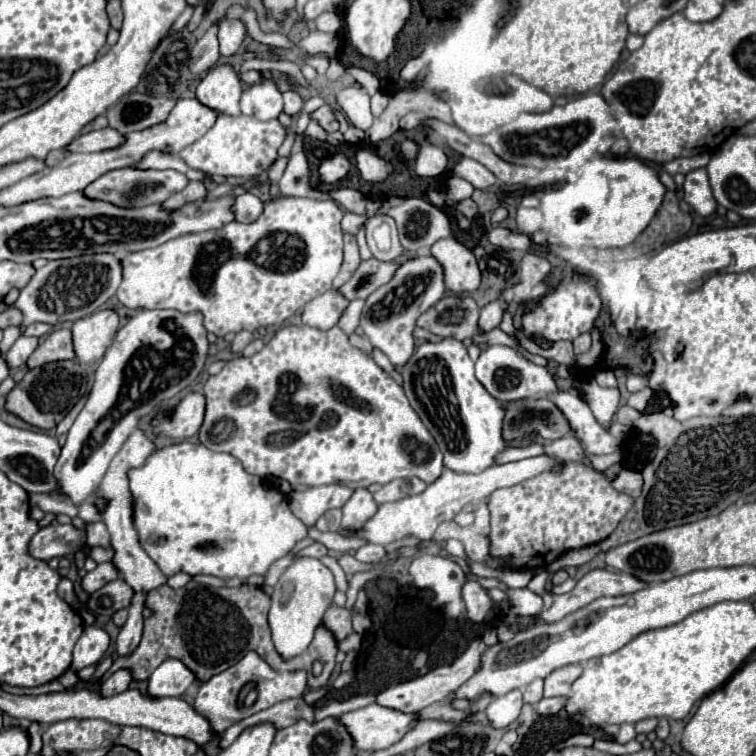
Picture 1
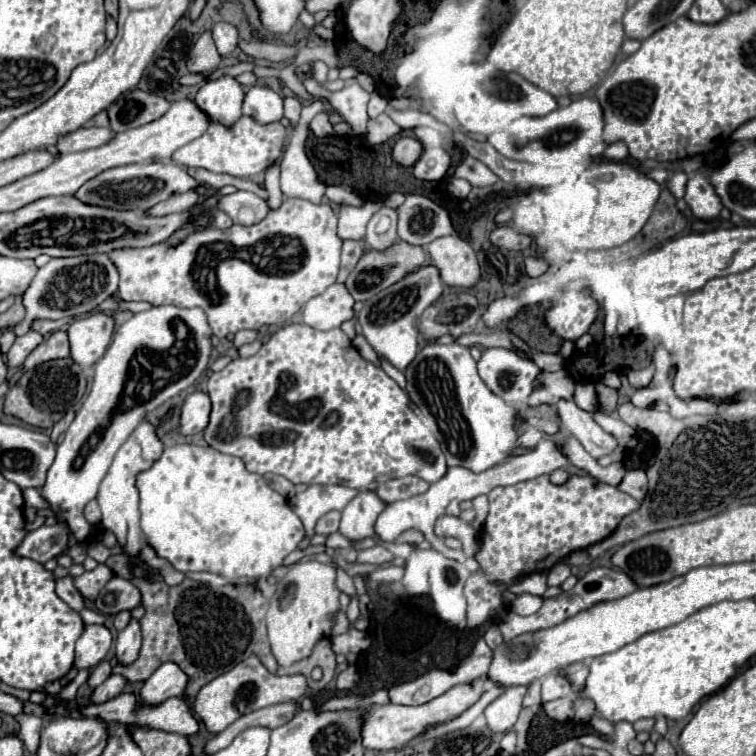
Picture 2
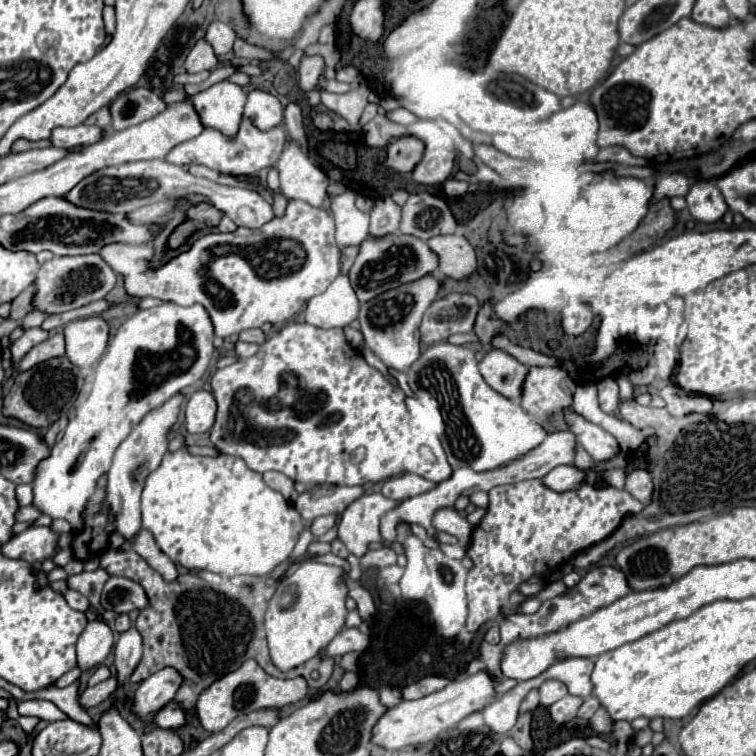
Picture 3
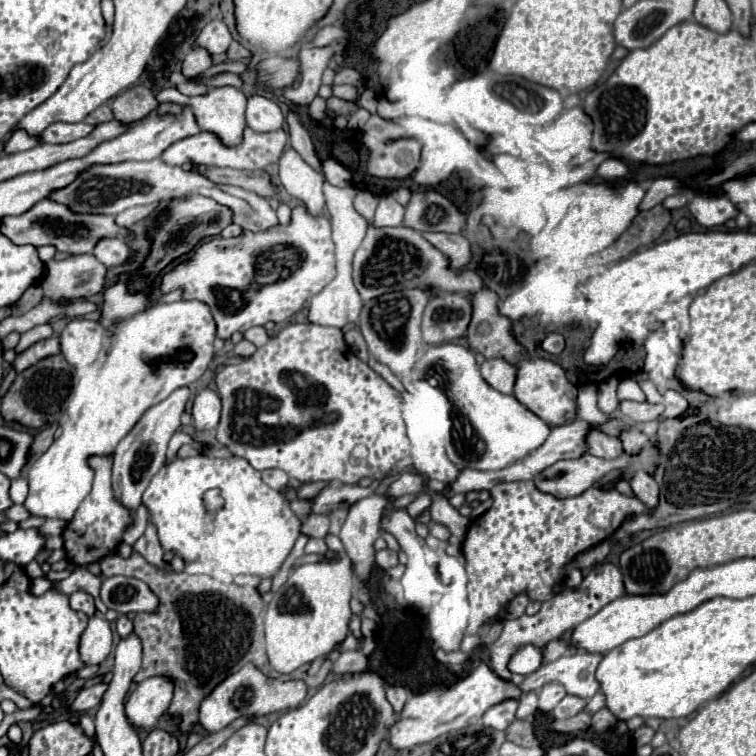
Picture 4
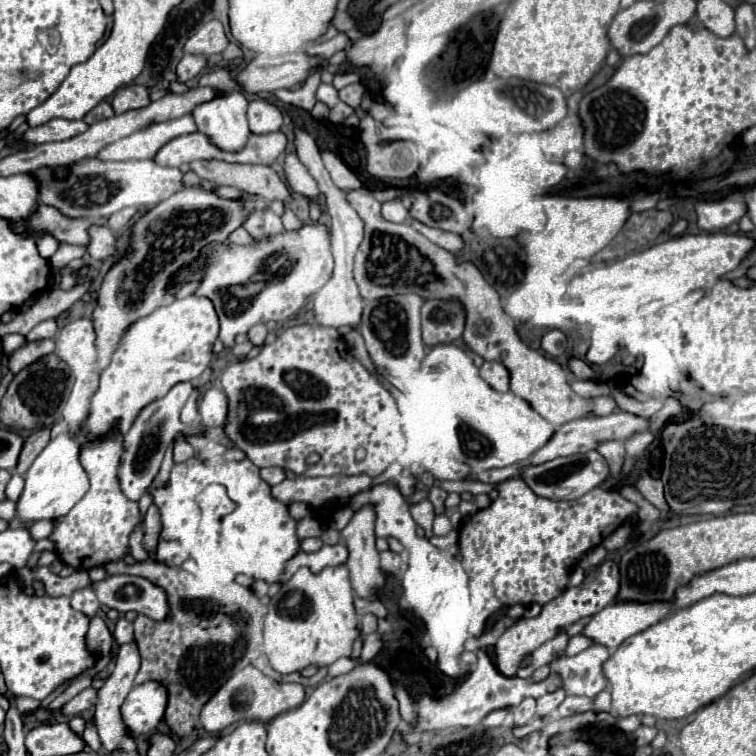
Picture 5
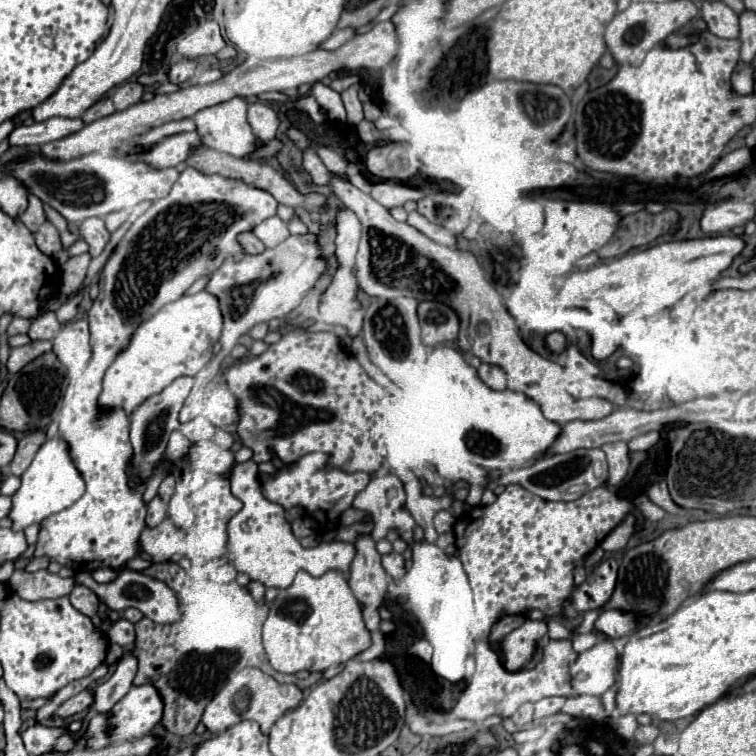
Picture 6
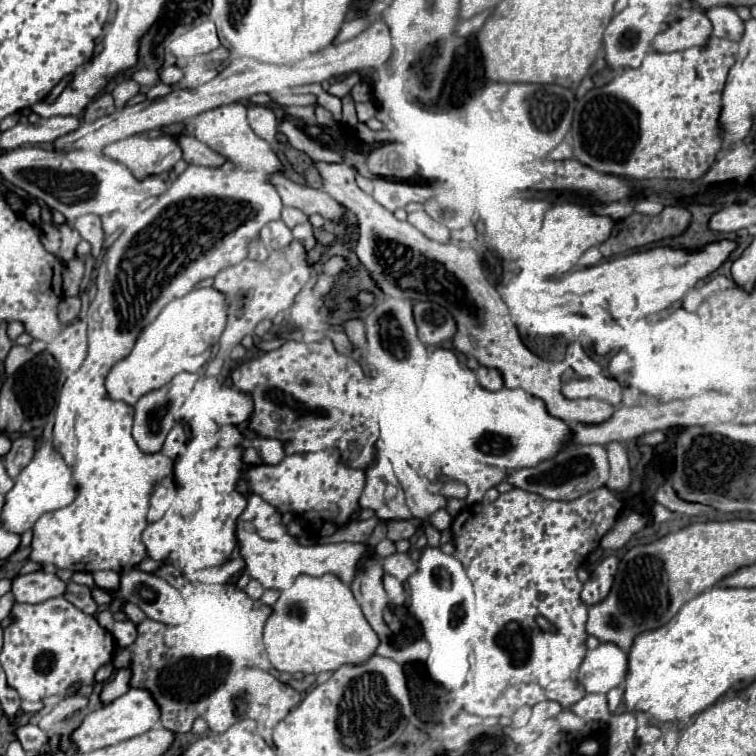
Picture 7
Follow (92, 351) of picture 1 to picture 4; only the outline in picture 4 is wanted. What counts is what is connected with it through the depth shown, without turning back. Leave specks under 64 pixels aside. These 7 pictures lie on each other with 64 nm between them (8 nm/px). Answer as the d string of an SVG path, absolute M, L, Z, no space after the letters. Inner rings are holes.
M76 318L70 320L64 326L64 332L60 332L60 344L62 344L62 356L72 362L76 368L84 368L96 362L102 342L106 338L106 330L100 322Z

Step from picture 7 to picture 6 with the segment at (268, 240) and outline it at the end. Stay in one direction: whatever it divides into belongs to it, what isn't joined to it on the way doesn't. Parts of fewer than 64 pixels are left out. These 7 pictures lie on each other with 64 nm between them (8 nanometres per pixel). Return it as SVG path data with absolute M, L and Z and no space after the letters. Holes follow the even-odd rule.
M278 216L266 218L264 222L260 222L260 224L254 226L254 236L260 238L264 242L264 246L276 246L284 238L288 238L288 234L290 232L288 232L286 224Z

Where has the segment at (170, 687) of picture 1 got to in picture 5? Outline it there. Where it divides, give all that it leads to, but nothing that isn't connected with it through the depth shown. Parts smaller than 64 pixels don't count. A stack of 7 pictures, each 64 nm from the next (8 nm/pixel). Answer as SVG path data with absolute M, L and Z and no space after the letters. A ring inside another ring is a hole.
M156 680L134 686L122 704L122 718L132 736L152 732L164 716L168 690Z

